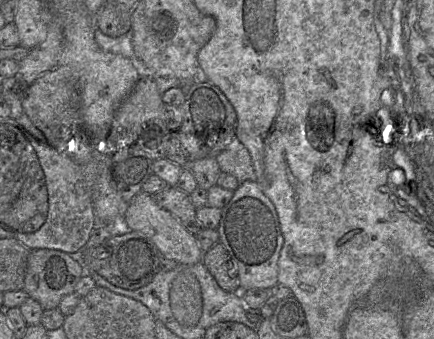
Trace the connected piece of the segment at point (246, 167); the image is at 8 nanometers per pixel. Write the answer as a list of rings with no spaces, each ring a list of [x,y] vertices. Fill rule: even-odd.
[[[236,138],[215,157],[222,172],[233,175],[239,184],[256,181],[251,156],[245,146]]]

